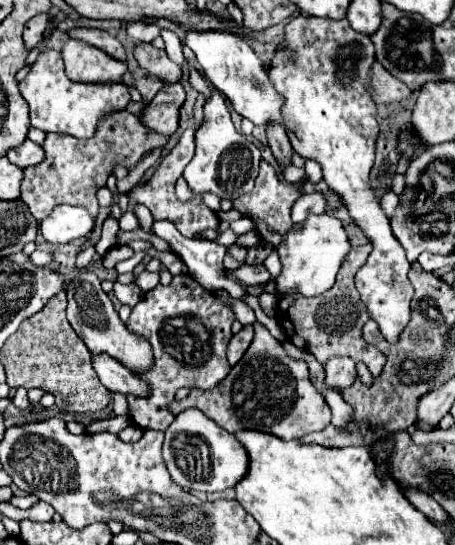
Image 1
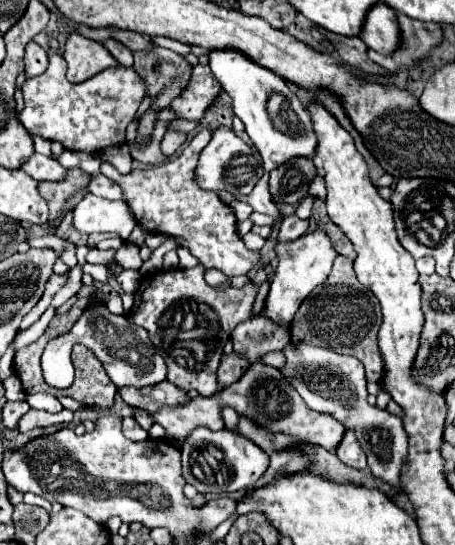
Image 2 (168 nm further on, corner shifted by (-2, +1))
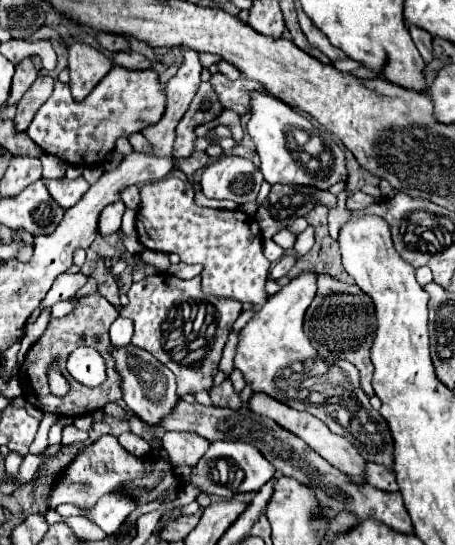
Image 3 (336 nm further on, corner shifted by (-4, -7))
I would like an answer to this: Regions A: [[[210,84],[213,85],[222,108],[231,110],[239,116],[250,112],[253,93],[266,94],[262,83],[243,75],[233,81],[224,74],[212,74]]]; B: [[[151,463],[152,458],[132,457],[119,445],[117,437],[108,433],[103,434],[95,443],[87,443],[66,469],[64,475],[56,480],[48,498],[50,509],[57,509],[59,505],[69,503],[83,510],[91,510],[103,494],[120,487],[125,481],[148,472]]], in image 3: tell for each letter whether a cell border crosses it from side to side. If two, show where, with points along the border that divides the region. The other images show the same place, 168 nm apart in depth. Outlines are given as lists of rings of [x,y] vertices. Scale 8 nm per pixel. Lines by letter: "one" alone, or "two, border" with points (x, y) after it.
A: one
B: one

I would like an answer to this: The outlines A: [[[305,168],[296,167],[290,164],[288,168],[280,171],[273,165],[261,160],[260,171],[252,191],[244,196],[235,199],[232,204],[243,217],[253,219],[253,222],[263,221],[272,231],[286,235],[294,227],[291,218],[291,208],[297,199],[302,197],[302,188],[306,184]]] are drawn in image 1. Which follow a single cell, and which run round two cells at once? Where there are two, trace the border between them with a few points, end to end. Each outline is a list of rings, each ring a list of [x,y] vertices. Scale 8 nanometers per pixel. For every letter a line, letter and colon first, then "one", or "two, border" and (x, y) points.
A: two, border (280, 173), (280, 177), (289, 183), (304, 181)

